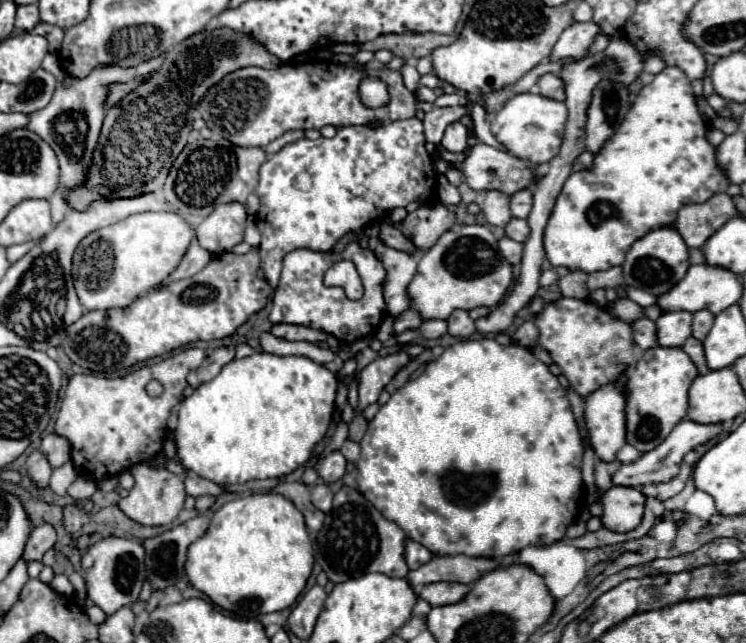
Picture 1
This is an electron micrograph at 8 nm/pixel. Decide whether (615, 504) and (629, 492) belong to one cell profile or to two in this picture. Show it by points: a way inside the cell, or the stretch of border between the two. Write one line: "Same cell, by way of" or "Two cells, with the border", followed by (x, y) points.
Same cell, by way of (619, 508)

